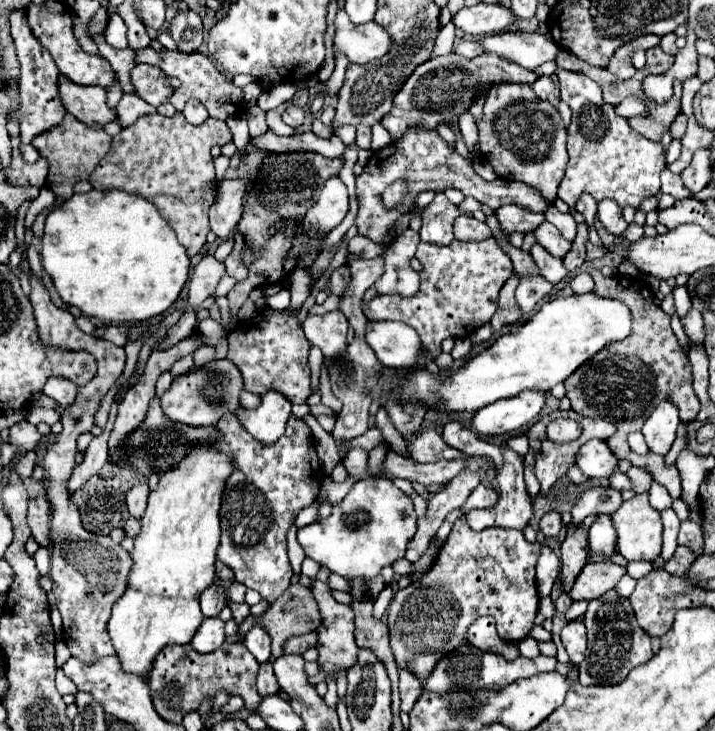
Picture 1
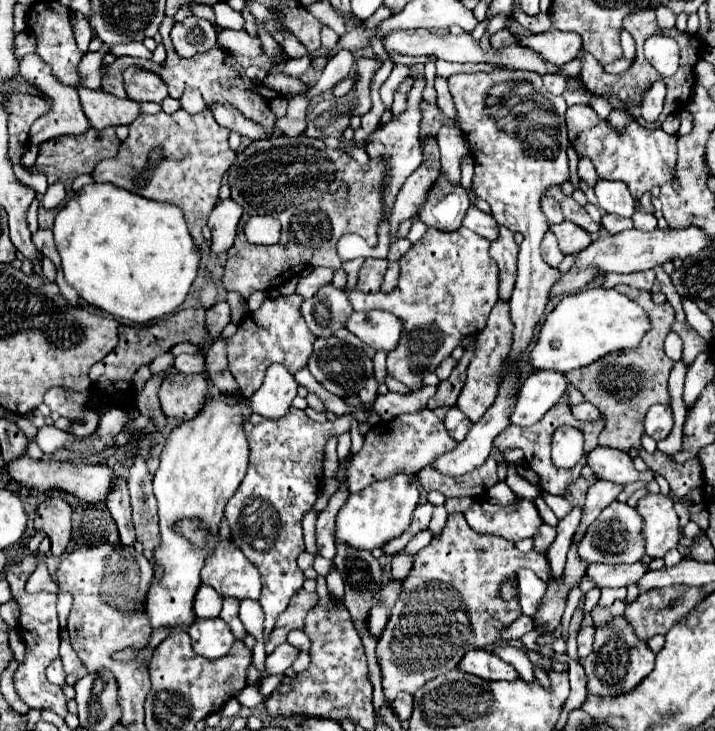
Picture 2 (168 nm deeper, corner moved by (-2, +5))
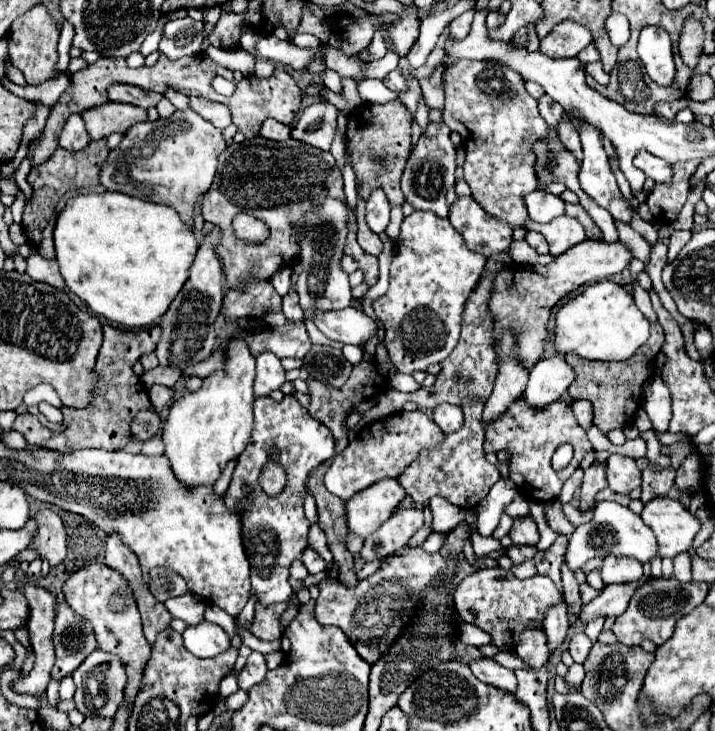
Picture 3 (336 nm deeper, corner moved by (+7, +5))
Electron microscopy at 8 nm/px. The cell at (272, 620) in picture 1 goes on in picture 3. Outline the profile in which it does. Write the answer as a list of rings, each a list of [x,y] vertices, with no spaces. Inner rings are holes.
[[[290,601],[286,603],[274,603],[270,607],[256,607],[256,617],[252,623],[252,635],[262,641],[278,641],[284,635],[282,627],[282,613],[290,607]]]

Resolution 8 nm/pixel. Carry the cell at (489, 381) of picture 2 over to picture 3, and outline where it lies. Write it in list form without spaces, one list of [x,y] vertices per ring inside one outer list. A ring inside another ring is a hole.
[[[468,397],[462,403],[464,427],[456,433],[444,437],[442,445],[430,451],[422,451],[420,457],[398,477],[398,483],[416,503],[426,503],[430,497],[444,497],[460,509],[474,509],[490,491],[490,487],[500,479],[498,469],[486,461],[482,443],[482,407],[484,403],[476,397]]]

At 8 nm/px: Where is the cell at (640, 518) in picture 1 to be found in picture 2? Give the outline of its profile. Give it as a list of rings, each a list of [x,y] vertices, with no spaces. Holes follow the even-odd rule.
[[[647,495],[637,505],[639,515],[645,521],[645,551],[651,557],[663,557],[669,549],[679,545],[679,517],[675,503],[667,495]]]

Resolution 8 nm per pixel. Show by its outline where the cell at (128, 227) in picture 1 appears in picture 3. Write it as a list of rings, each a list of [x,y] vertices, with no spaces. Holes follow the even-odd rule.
[[[88,193],[74,195],[56,217],[54,227],[56,261],[68,289],[76,293],[96,315],[124,327],[146,327],[162,317],[172,299],[188,279],[188,269],[198,251],[194,233],[180,221],[168,205],[134,199],[124,193]]]

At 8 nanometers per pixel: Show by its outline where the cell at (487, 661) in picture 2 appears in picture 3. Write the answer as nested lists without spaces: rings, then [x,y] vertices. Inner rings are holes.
[[[482,657],[482,659],[470,661],[468,667],[472,669],[472,673],[474,673],[480,681],[484,681],[484,683],[488,683],[488,685],[494,685],[494,687],[498,687],[498,689],[506,689],[506,691],[514,693],[514,689],[516,689],[516,675],[514,675],[514,671],[502,667],[502,665],[496,663],[494,659]]]

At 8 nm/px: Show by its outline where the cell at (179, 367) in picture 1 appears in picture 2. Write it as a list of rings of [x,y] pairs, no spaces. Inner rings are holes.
[[[163,353],[156,357],[153,361],[149,363],[150,370],[153,374],[165,371],[170,365],[173,365],[174,357],[171,353]]]

